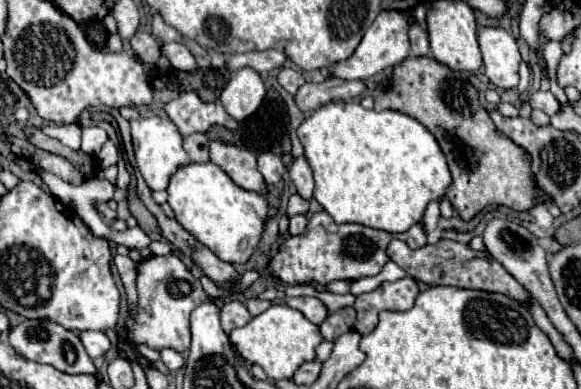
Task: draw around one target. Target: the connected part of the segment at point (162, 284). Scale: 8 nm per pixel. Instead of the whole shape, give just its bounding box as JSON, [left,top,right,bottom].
[127,253,207,353]

